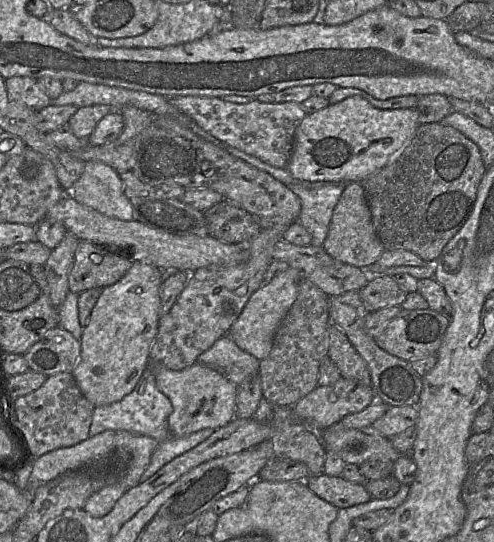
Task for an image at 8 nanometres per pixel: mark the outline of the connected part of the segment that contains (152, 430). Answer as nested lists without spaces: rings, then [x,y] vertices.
[[[149,365],[130,394],[118,402],[94,407],[89,437],[93,437],[107,430],[125,430],[155,439],[158,442],[158,446],[152,453],[150,463],[139,479],[139,483],[141,483],[154,475],[160,468],[174,458],[208,439],[215,431],[206,428],[181,438],[173,437],[168,427],[168,418],[172,411],[173,406],[171,401],[157,388],[155,376]]]

